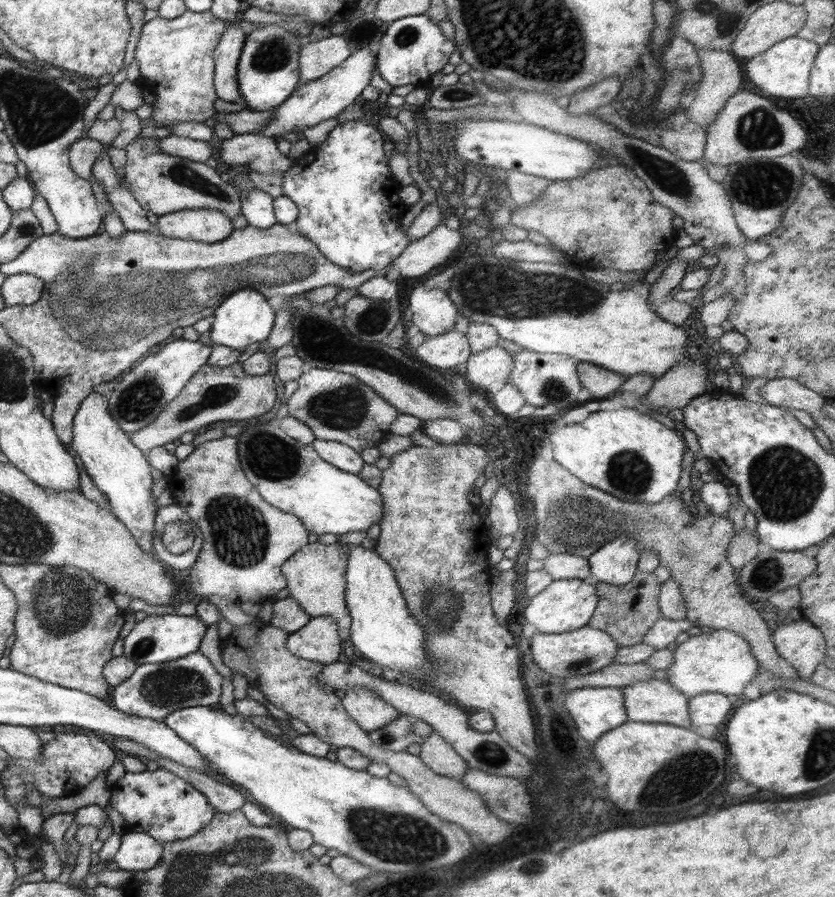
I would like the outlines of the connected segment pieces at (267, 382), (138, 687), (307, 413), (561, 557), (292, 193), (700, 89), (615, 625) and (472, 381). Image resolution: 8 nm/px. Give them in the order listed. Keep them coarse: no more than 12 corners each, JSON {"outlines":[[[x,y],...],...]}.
{"outlines":[[[205,364],[151,424],[128,438],[142,454],[183,432],[249,420],[275,404],[266,374]],[[197,650],[136,665],[113,687],[119,712],[162,722],[217,707],[222,676]],[[307,368],[285,402],[314,439],[357,453],[399,413],[344,373]],[[550,554],[543,570],[555,580],[589,580],[588,560]],[[340,122],[282,175],[297,232],[381,273],[409,243],[381,131]],[[696,48],[700,79],[686,115],[706,130],[739,91],[727,50]],[[653,573],[594,583],[591,628],[618,647],[642,642],[660,617]],[[497,346],[470,354],[464,380],[507,382],[514,358]]]}

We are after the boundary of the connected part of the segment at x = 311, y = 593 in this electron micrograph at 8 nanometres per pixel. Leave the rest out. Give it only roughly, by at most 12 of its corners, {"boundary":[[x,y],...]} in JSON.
{"boundary":[[307,543],[281,565],[288,594],[347,645],[347,555]]}

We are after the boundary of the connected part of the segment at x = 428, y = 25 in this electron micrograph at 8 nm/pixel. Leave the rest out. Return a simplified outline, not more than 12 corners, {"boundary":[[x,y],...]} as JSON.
{"boundary":[[428,16],[388,23],[376,71],[392,87],[424,86],[451,41]]}

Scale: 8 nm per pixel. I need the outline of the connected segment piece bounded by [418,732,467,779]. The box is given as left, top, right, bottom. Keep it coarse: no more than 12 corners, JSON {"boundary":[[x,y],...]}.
{"boundary":[[433,732],[418,756],[435,774],[460,779],[466,762]]}

